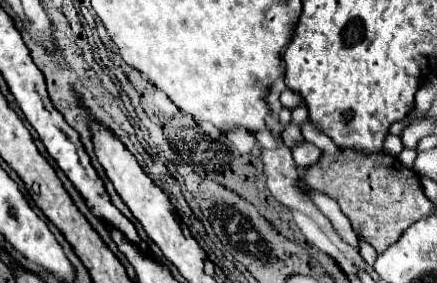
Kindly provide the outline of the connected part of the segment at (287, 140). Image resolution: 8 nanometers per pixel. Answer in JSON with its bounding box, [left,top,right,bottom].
[283,123,305,149]

